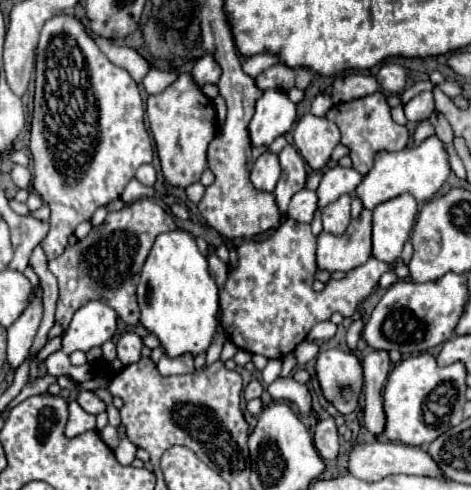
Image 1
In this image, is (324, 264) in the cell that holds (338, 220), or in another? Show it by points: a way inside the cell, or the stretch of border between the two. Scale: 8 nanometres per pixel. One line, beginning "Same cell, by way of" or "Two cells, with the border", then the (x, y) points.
Two cells, with the border (322, 230), (326, 231), (327, 233), (332, 233), (333, 235), (342, 235), (347, 230), (347, 227), (349, 227), (349, 225), (351, 224), (352, 218)

